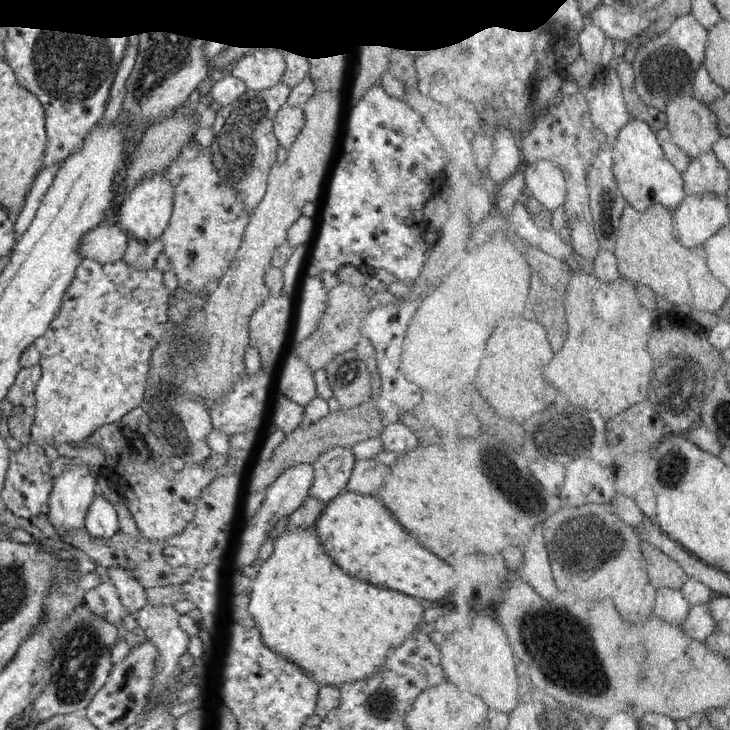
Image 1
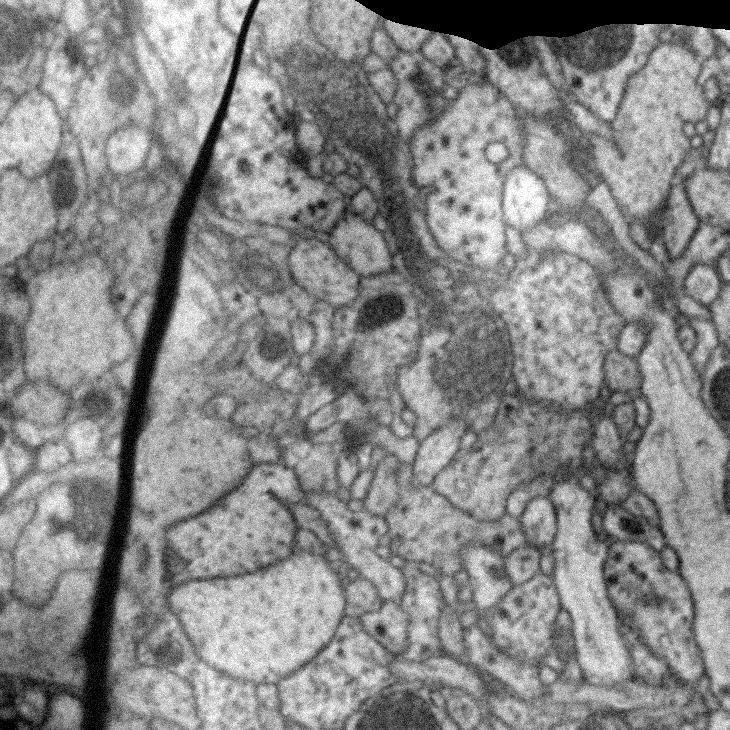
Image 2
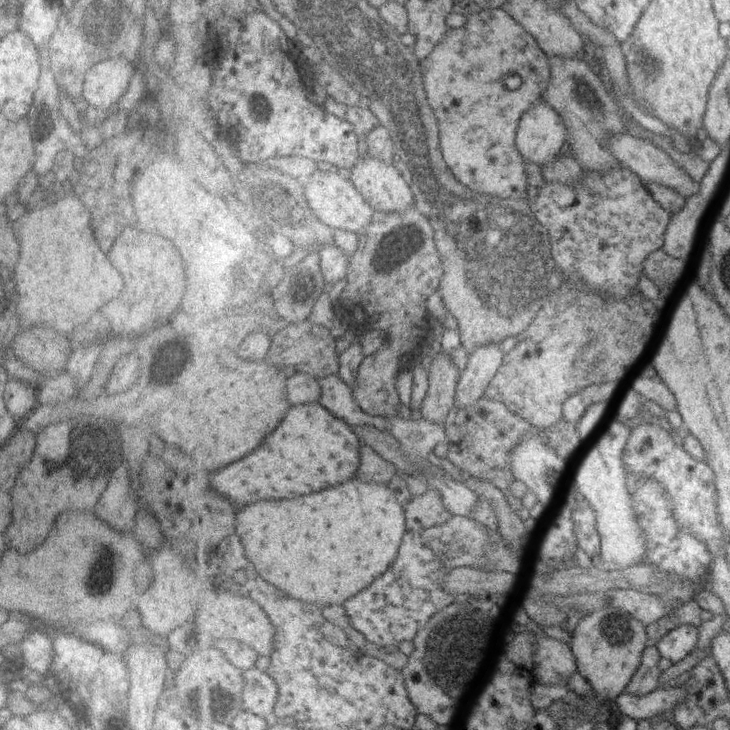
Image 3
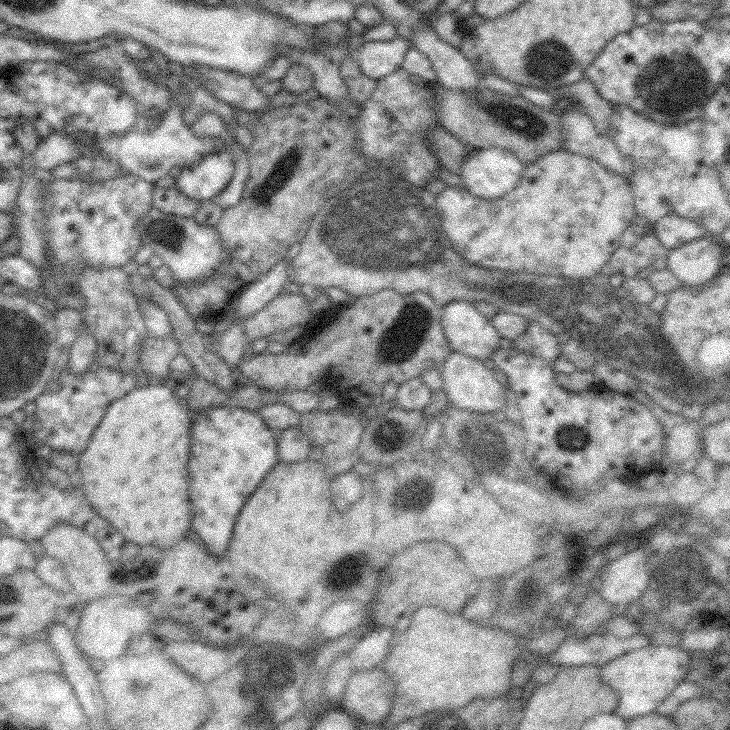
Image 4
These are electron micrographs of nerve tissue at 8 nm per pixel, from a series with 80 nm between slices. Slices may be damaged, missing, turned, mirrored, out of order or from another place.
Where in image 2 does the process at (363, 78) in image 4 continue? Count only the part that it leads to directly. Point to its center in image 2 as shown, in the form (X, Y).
(621, 374)

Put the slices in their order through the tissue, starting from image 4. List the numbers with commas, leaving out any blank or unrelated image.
4, 3, 2, 1

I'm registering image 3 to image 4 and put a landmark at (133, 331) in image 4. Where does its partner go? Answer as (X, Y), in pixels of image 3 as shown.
(462, 527)

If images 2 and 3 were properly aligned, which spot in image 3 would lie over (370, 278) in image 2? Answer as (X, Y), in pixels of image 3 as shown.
(388, 210)

